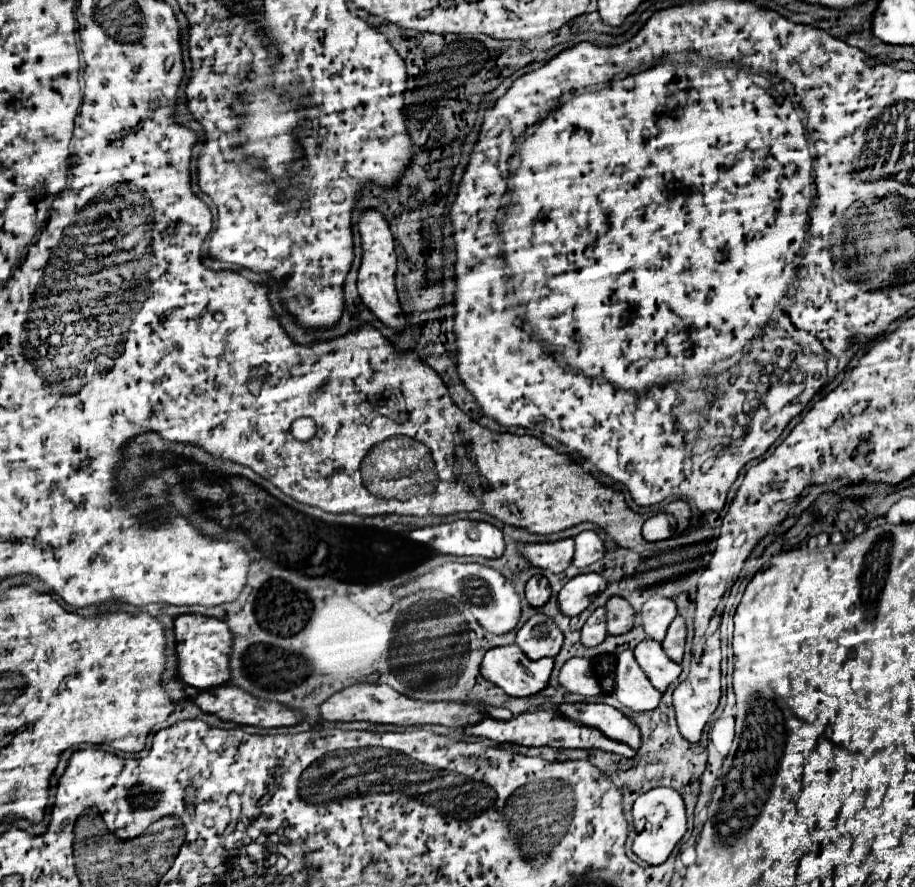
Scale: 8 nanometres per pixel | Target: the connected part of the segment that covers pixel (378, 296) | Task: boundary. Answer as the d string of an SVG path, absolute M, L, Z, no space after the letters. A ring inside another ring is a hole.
M368 208L360 214L358 220L358 232L362 238L362 264L358 270L358 292L362 302L392 330L402 330L404 328L404 318L402 310L398 304L396 296L396 286L394 286L394 272L396 272L396 252L394 252L394 238L390 232L388 222L380 214L378 208Z

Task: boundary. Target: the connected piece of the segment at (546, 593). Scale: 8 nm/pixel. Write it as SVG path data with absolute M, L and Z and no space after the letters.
M532 576L528 582L526 582L526 588L524 588L524 594L526 594L526 600L530 606L534 608L540 608L546 604L546 600L550 598L550 584L544 576Z

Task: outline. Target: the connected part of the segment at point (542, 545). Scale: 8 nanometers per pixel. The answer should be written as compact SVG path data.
M564 538L564 540L556 540L556 542L536 542L536 544L516 542L516 548L532 566L550 570L554 574L566 570L574 556L572 538Z

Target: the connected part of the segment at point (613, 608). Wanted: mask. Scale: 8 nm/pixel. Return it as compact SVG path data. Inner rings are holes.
M612 596L606 602L606 624L608 624L608 634L624 634L634 626L634 610L632 606L620 598Z

